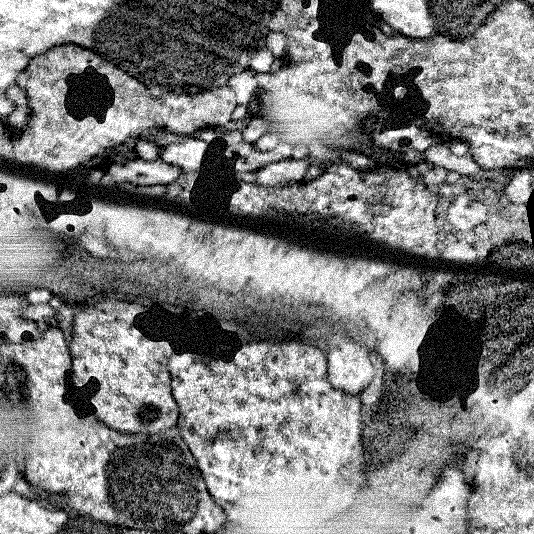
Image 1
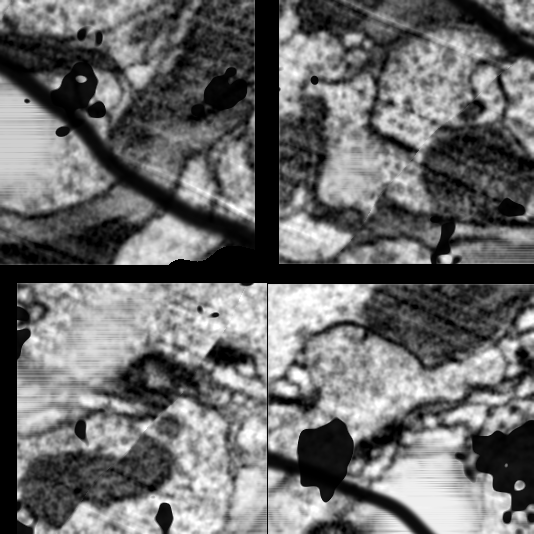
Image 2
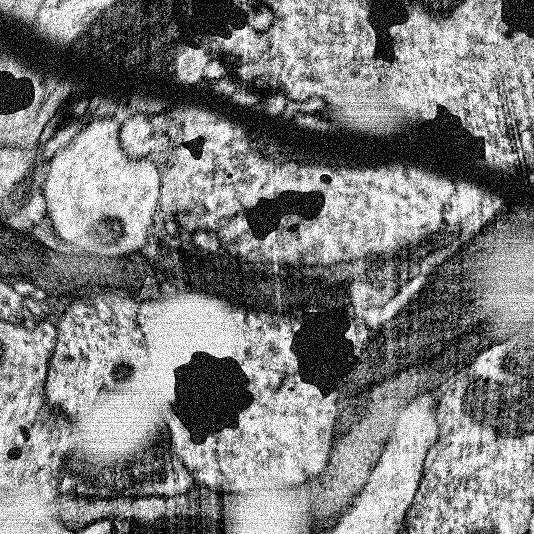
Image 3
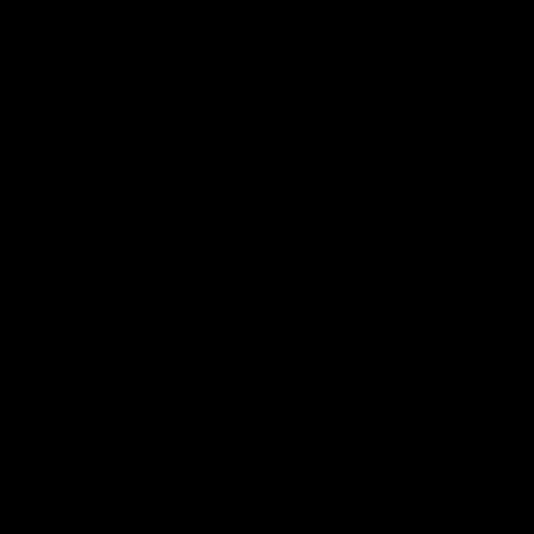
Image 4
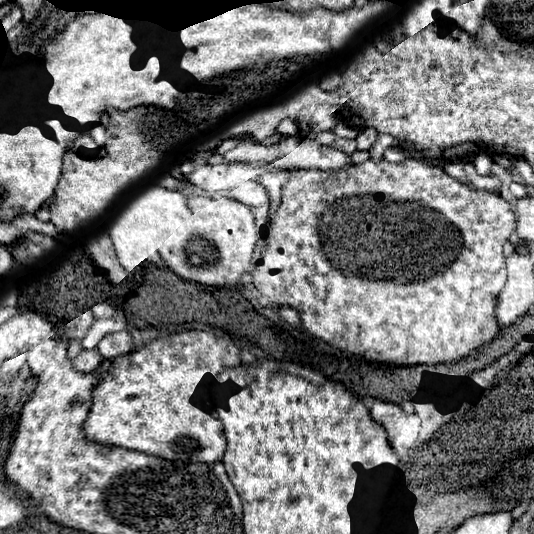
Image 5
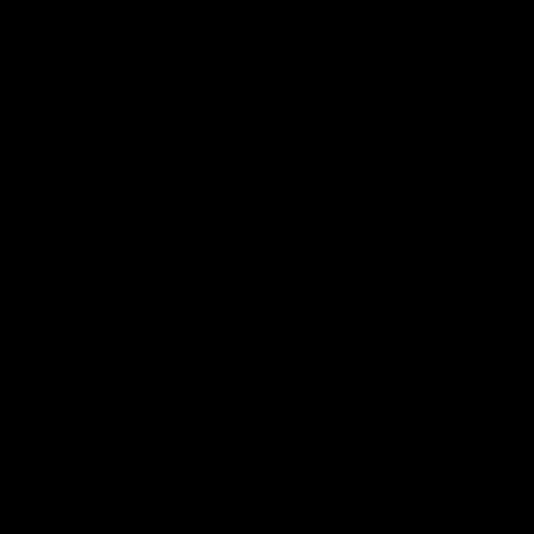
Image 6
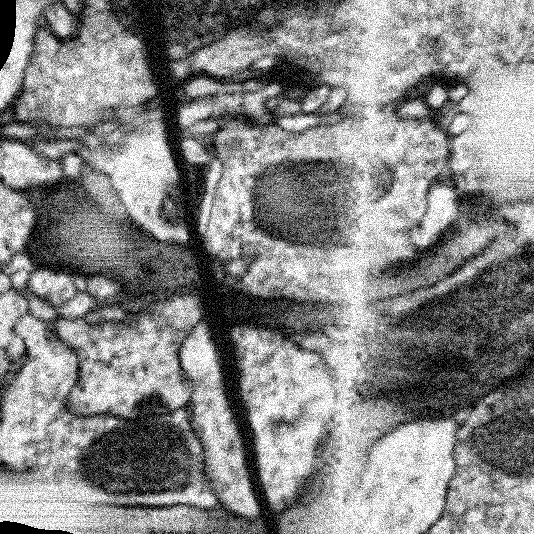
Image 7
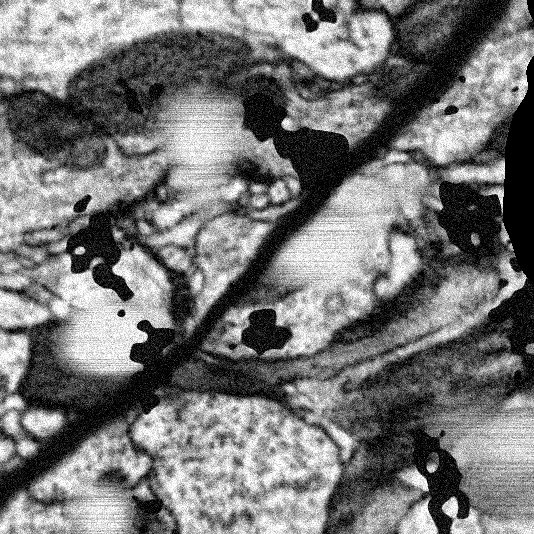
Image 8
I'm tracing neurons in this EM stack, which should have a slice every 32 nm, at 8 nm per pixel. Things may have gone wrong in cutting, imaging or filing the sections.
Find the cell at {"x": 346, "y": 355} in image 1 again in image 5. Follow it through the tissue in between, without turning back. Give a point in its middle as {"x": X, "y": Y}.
{"x": 402, "y": 430}

